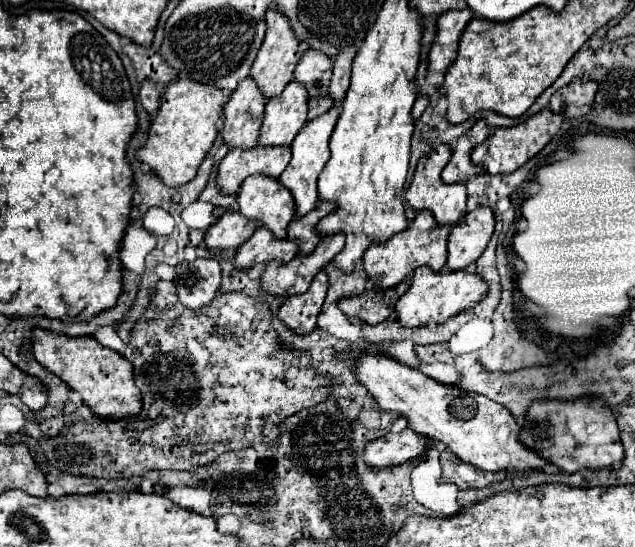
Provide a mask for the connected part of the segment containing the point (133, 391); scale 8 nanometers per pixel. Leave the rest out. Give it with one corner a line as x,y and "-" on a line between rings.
32,330
32,354
34,358
72,390
80,392
84,404
100,418
122,418
138,414
142,408
142,394
138,392
132,376
132,364
118,352
98,344
90,336
54,334
50,330

